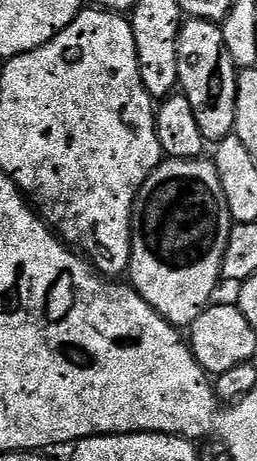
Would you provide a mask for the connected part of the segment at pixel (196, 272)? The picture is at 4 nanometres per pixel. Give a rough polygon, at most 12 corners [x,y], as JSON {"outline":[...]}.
{"outline":[[161,161],[132,209],[133,286],[190,328],[234,225],[215,161]]}

